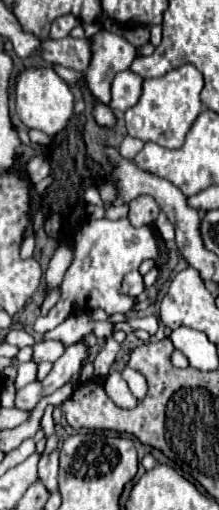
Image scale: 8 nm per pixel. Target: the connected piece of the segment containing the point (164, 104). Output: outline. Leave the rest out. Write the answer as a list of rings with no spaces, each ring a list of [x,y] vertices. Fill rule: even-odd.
[[[181,65],[171,73],[165,73],[157,79],[143,81],[143,95],[135,107],[125,113],[127,133],[141,141],[153,141],[167,149],[179,149],[183,145],[185,133],[193,121],[203,111],[199,93],[203,89],[203,75],[193,65]]]

